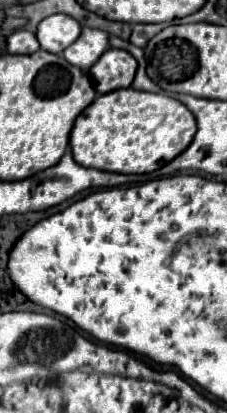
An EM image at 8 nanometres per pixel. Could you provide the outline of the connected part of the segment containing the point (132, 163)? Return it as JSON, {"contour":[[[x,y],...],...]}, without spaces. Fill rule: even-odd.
{"contour":[[[121,88],[97,96],[89,108],[79,114],[69,136],[69,146],[75,162],[87,168],[145,174],[179,156],[179,152],[191,144],[195,128],[195,116],[191,116],[191,110],[179,100],[165,94]]]}

